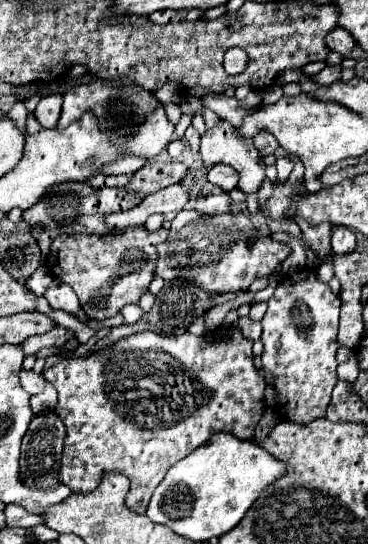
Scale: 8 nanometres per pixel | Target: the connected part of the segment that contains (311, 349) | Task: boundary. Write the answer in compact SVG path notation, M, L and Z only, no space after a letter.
M304 268L287 275L275 287L275 293L267 301L267 305L269 305L269 309L267 309L265 317L261 319L261 325L263 325L261 341L265 345L261 359L263 359L263 367L277 377L275 391L279 395L279 415L287 421L309 423L309 421L325 415L327 405L331 401L331 391L337 383L335 353L339 349L339 345L337 345L337 323L339 323L341 299L329 289L327 283L323 283L317 278L313 270Z

